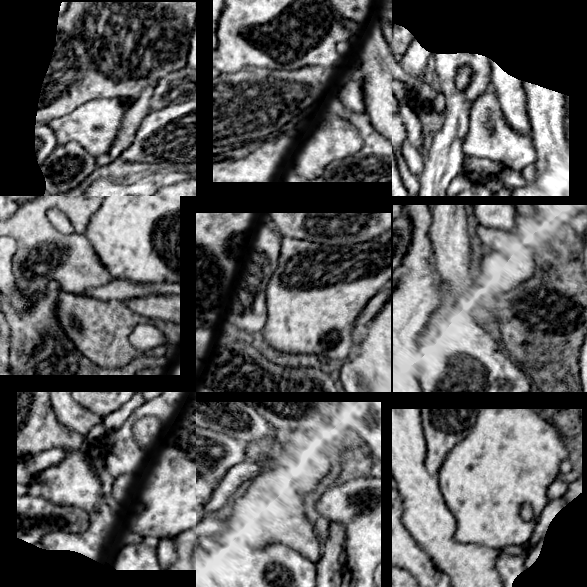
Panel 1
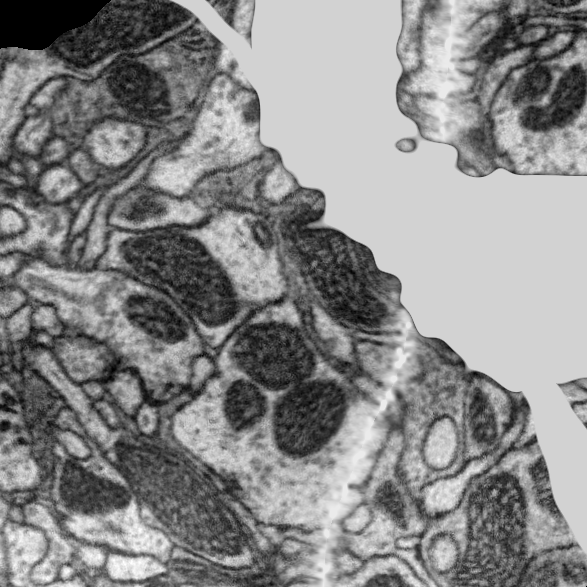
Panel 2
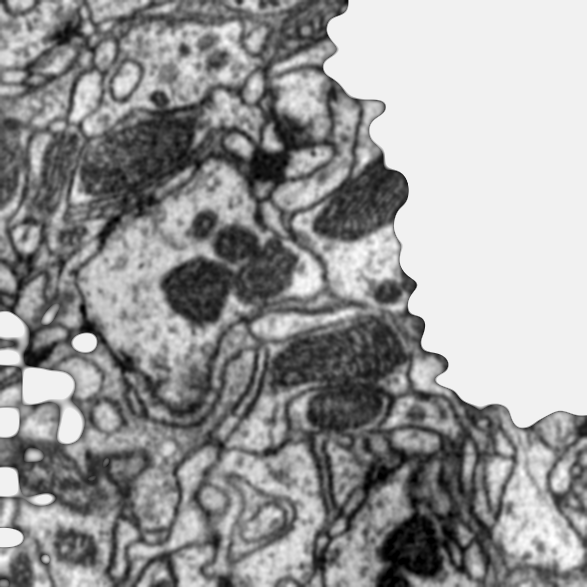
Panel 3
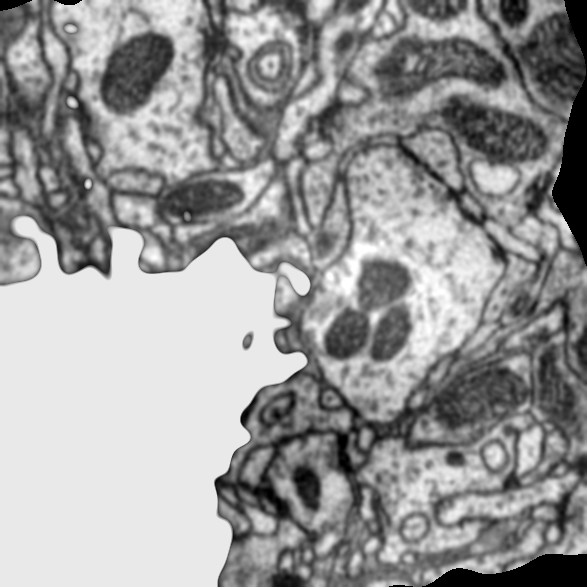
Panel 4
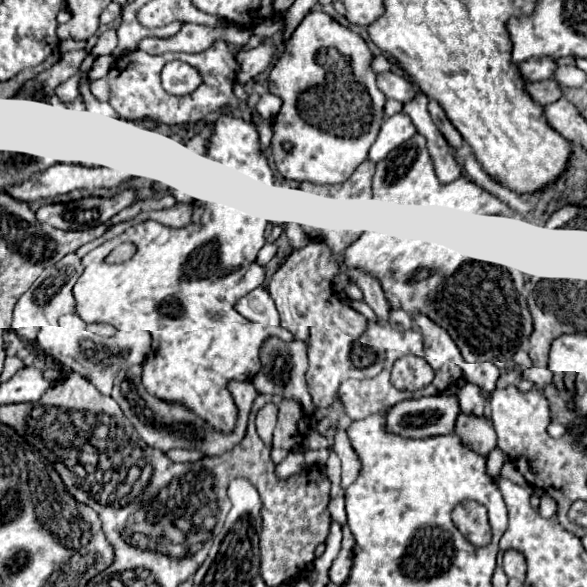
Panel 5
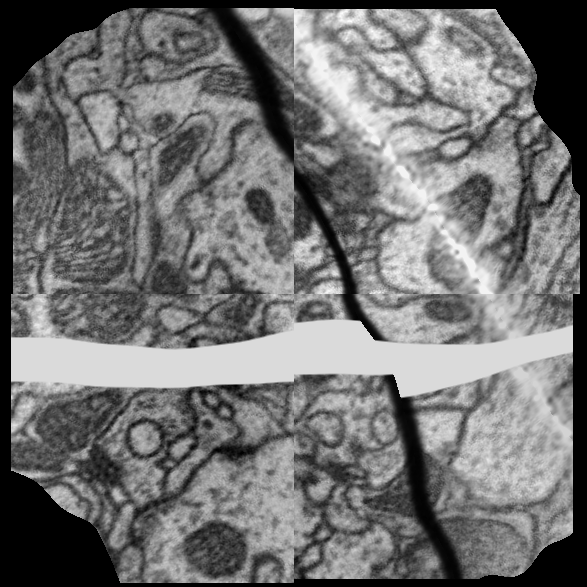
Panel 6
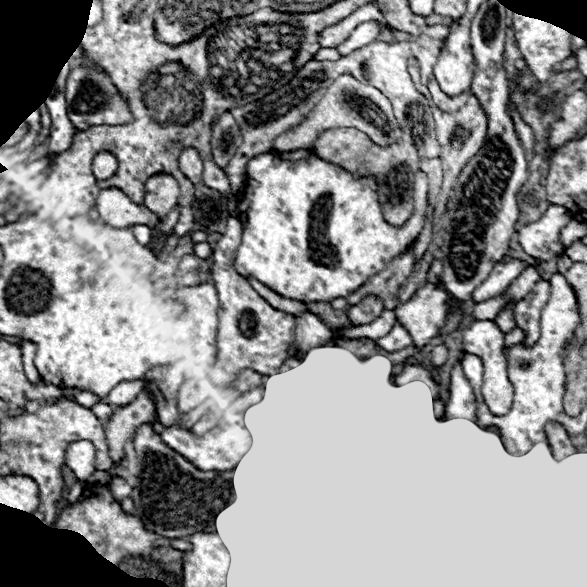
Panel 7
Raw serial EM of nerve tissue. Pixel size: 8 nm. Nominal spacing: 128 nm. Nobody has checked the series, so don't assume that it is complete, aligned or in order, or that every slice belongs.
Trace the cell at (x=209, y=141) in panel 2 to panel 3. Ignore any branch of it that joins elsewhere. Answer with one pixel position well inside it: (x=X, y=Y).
(x=530, y=530)

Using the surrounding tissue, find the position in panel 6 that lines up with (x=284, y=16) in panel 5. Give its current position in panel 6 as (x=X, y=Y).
(x=481, y=120)

